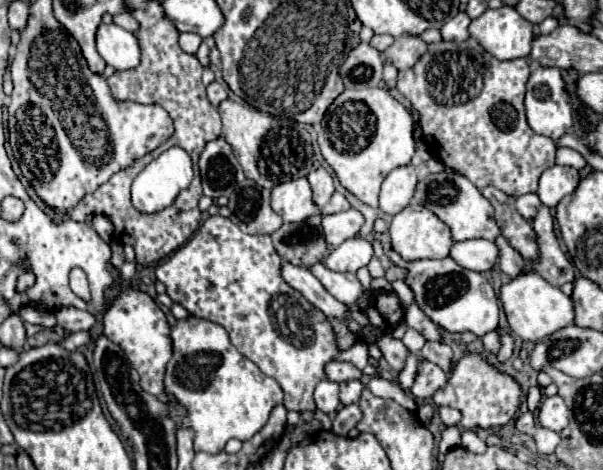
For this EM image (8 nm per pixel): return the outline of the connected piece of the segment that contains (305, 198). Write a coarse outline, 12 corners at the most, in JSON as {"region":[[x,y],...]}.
{"region":[[306,178],[272,190],[272,210],[284,222],[320,214]]}

